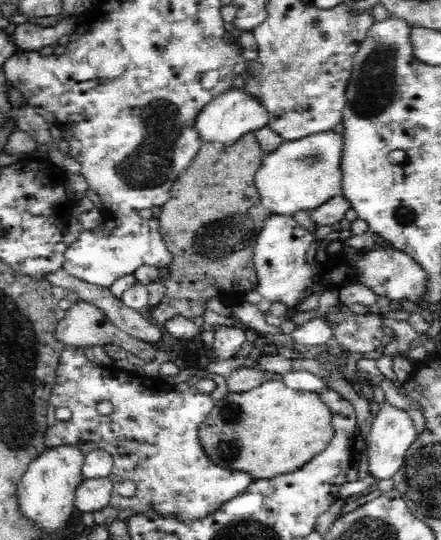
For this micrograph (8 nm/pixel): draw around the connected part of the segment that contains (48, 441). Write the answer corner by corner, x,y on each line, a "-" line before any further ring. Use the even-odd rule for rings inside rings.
66,347
60,354
52,394
48,400
45,447
50,450
60,447
80,448
80,444
94,442
98,448
108,452
113,457
112,473
108,477
110,483
114,487
124,480
130,480
136,484
134,498
123,498
116,490
112,492
110,506
115,509
132,508
136,512
158,515
162,519
168,519
172,515
174,519
184,524
206,519
219,511
225,502
244,493
253,482
244,472
228,470
213,464
202,450
200,439
197,438
197,429
208,418
216,401
229,393
227,381
223,376
212,373
208,376
216,382
216,390
212,394
198,392
196,376
192,376
188,382
174,385
168,384
168,381
160,377
146,376
146,386
144,386
139,369
127,371
114,364
94,366
84,354
83,347
-
106,400
113,406
113,412
110,415
102,415
96,410
96,405
-
62,406
71,410
72,415
69,420
60,421
54,416
56,409

